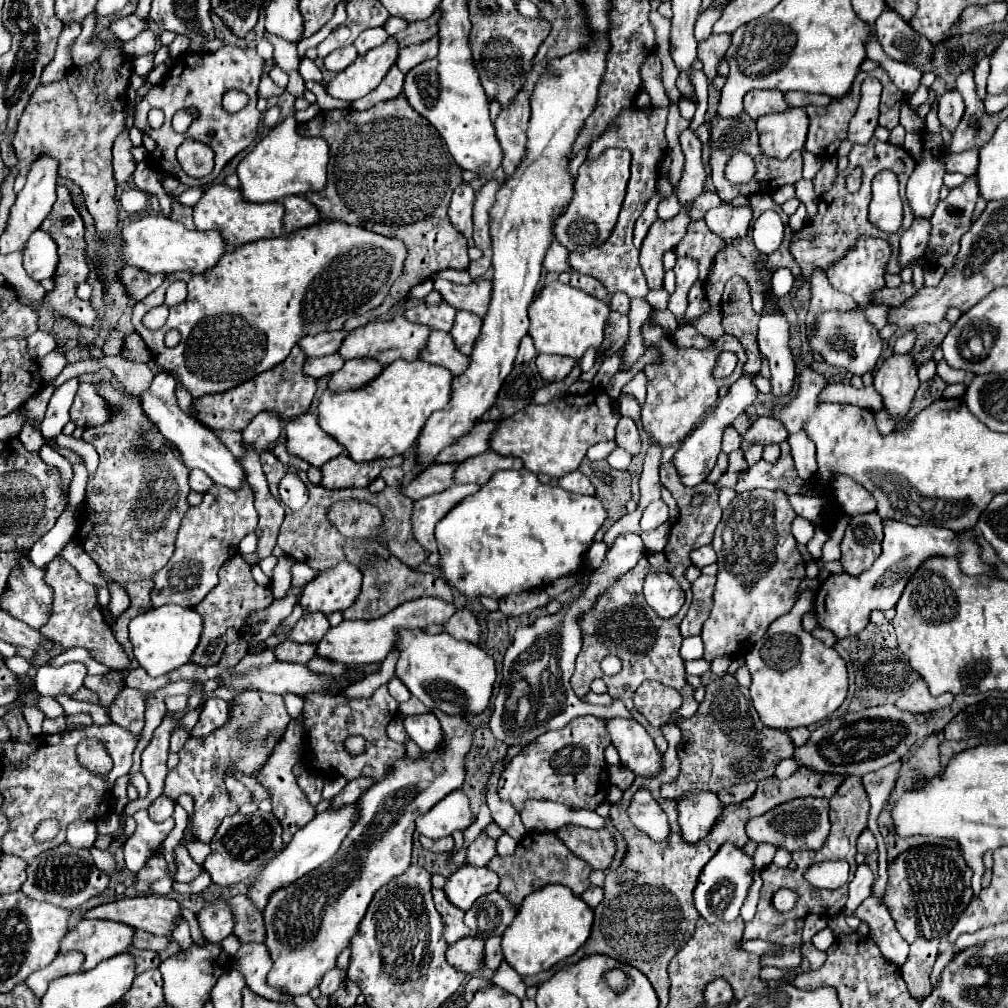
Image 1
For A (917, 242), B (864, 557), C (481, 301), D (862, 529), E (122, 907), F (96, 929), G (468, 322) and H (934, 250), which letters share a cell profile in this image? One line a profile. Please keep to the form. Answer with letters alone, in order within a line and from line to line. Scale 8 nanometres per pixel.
A
B D
C
E
F
G
H

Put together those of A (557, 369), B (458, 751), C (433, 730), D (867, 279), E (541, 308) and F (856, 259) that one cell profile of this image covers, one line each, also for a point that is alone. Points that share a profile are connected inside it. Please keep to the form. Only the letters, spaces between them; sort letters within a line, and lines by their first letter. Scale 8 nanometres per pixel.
A
B
C
D F
E

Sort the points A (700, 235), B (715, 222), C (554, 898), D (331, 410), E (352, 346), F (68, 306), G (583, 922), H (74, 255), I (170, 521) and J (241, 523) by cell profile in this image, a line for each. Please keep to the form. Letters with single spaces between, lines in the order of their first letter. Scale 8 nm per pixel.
A
B
C G
D
E
F H
I
J

